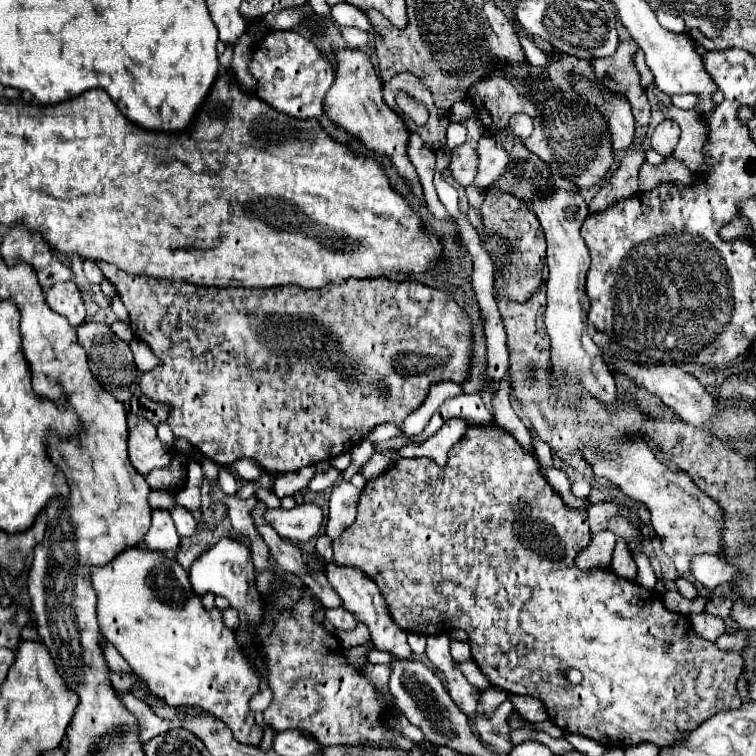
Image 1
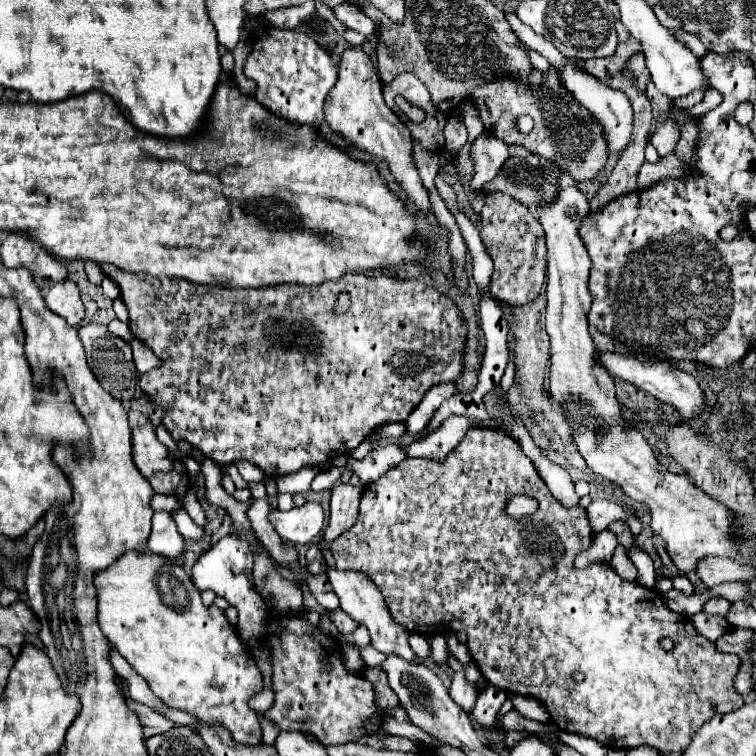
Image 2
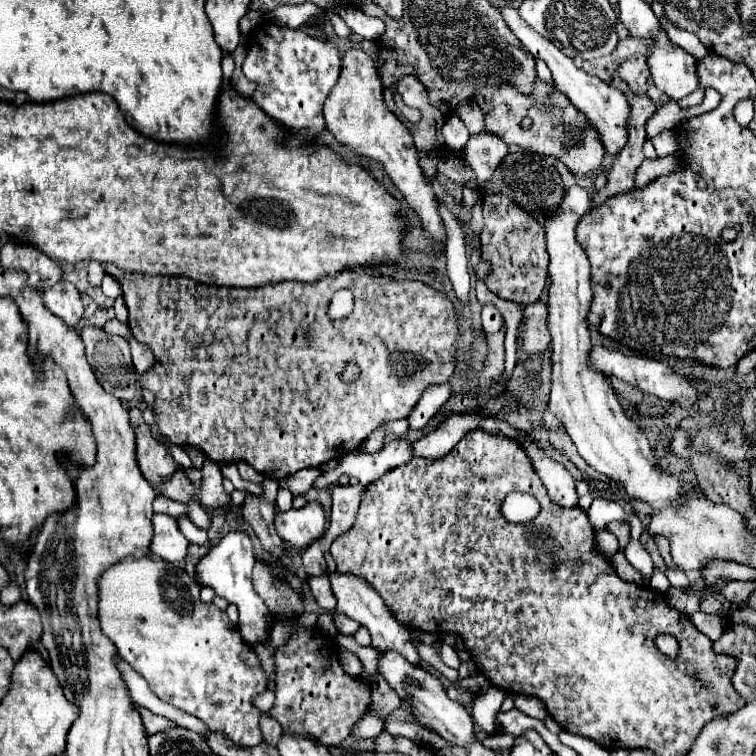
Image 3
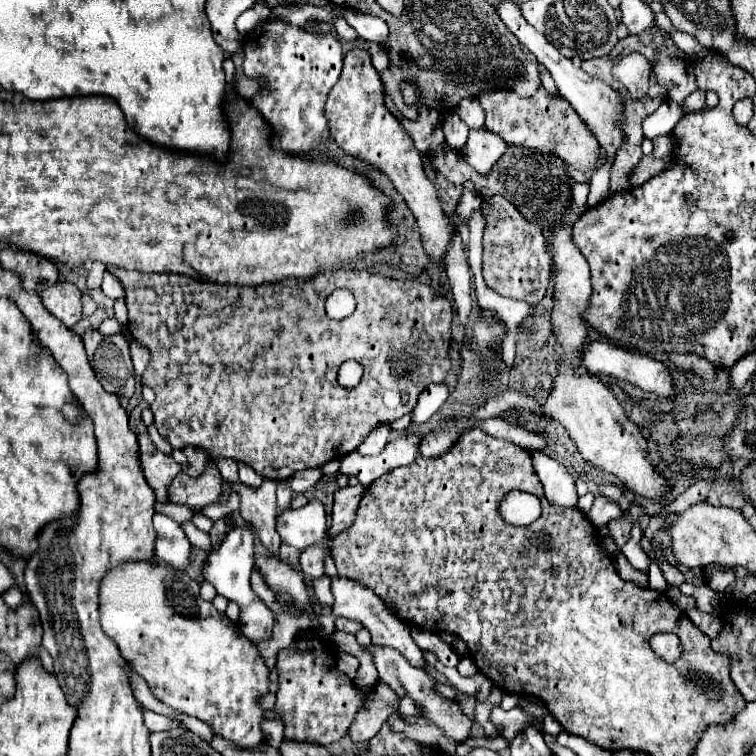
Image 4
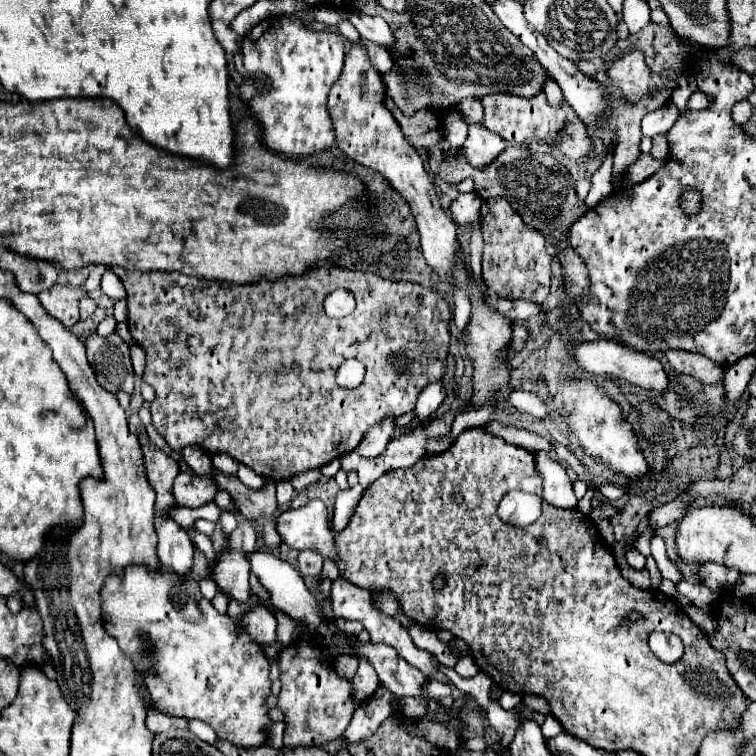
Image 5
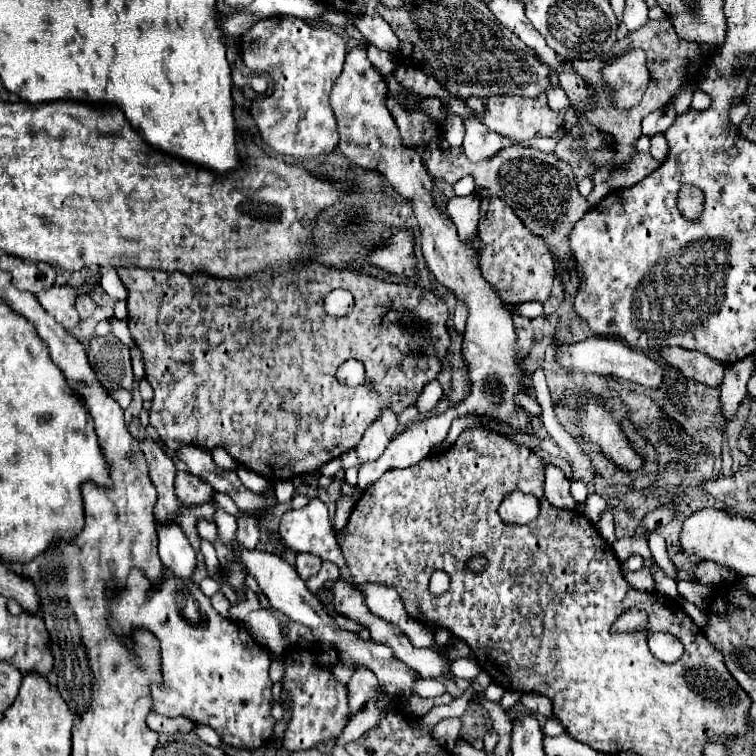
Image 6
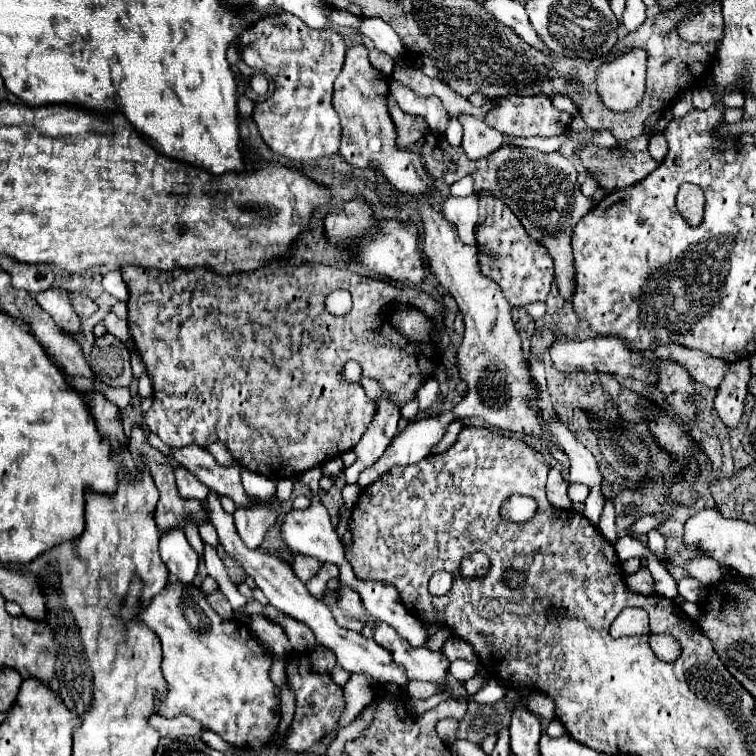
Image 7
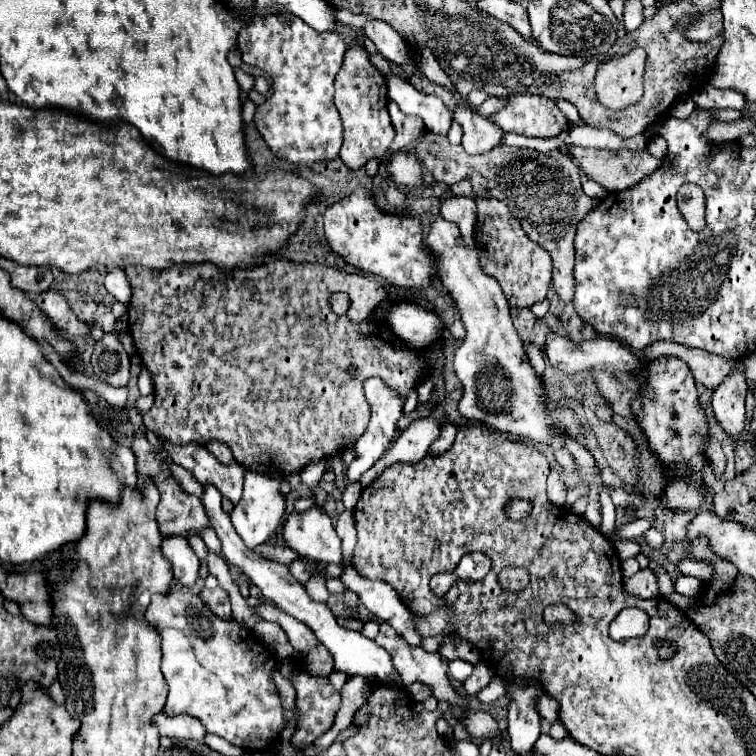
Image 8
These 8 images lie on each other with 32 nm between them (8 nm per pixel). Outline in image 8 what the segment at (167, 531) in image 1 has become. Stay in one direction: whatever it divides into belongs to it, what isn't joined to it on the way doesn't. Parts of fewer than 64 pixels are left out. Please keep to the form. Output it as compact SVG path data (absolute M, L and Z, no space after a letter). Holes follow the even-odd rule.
M178 536L164 538L162 552L164 552L166 560L172 562L176 580L178 580L182 586L194 586L196 580L198 580L200 562L198 562L196 554L192 552L190 544L188 544L184 538L178 538Z

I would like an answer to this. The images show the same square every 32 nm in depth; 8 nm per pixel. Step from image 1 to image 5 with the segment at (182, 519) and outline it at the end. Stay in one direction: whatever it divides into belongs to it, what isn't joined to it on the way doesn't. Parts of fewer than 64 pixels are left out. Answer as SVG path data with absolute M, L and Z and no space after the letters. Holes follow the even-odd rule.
M192 530L192 532L190 532L190 538L194 540L196 548L204 552L204 556L206 556L208 564L212 564L212 562L216 560L216 552L214 552L214 548L212 548L212 542L210 542L210 540L208 540L204 534L198 534L196 530Z

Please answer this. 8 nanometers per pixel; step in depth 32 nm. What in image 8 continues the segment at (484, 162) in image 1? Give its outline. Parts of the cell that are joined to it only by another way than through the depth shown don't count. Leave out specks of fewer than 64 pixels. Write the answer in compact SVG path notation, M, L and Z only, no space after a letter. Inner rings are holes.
M458 104L454 110L454 120L464 128L462 146L470 154L480 154L480 152L492 150L504 134L488 116L478 114L470 106Z

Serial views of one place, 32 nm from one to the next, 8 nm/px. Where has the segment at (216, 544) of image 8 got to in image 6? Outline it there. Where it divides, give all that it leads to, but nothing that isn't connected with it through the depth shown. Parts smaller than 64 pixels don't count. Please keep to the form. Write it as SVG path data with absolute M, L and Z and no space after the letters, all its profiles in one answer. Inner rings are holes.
M198 520L198 534L208 540L208 542L216 542L218 534L216 534L216 524L214 522L208 522L208 520Z

